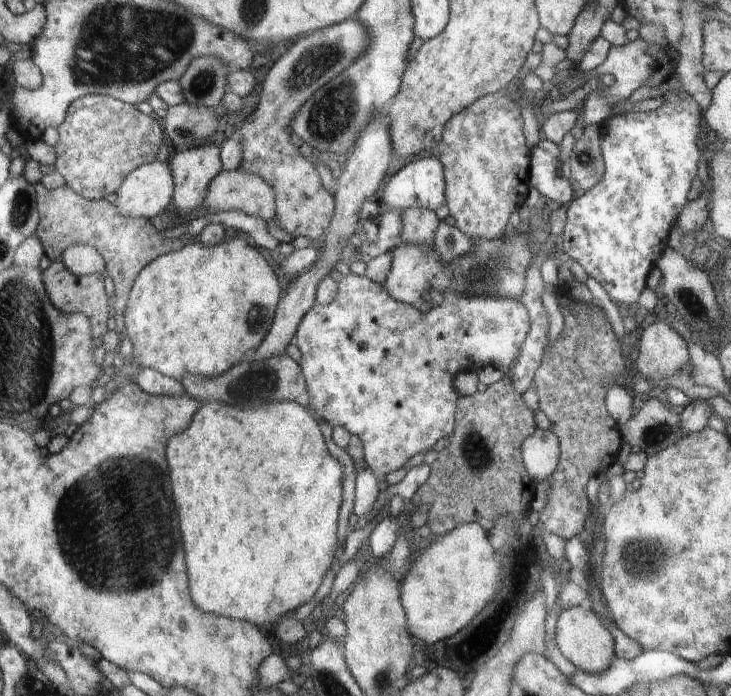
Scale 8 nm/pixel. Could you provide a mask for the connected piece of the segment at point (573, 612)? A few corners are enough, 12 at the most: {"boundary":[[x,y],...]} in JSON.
{"boundary":[[592,608],[563,609],[562,656],[596,676],[612,666],[612,634]]}

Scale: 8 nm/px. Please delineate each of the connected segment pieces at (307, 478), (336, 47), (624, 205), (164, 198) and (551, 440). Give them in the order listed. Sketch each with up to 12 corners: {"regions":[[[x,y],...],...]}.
{"regions":[[[298,402],[166,444],[188,584],[276,624],[341,552],[344,466]],[[355,16],[289,43],[238,131],[294,239],[335,200],[292,144],[304,102],[368,44]],[[676,92],[600,127],[564,253],[627,313],[698,176]],[[168,162],[130,172],[115,192],[116,210],[150,220],[172,206]],[[537,427],[522,442],[526,472],[537,484],[554,474],[561,448]]]}

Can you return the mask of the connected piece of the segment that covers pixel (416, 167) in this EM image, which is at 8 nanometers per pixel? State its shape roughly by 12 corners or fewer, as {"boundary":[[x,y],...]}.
{"boundary":[[436,157],[400,168],[382,185],[385,210],[445,204]]}

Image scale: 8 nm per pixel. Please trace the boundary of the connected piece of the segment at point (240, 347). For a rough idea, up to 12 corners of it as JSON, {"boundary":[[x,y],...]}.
{"boundary":[[244,238],[144,266],[138,369],[224,374],[262,344],[280,282]]}

